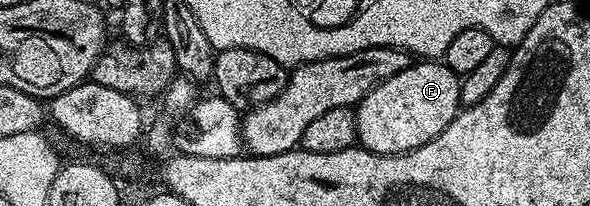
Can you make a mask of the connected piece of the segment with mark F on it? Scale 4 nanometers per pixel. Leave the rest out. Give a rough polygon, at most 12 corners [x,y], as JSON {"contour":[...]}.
{"contour":[[418,60],[354,110],[357,145],[403,154],[462,106],[459,75]]}

